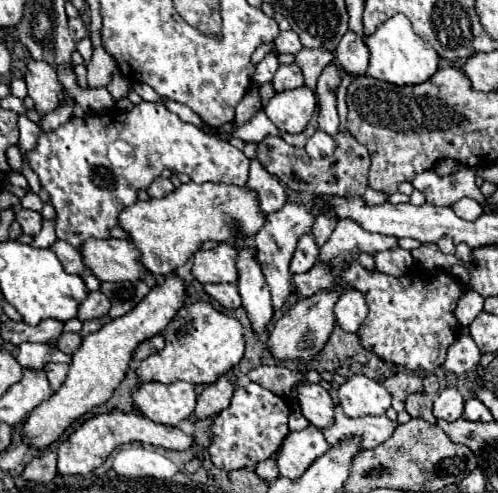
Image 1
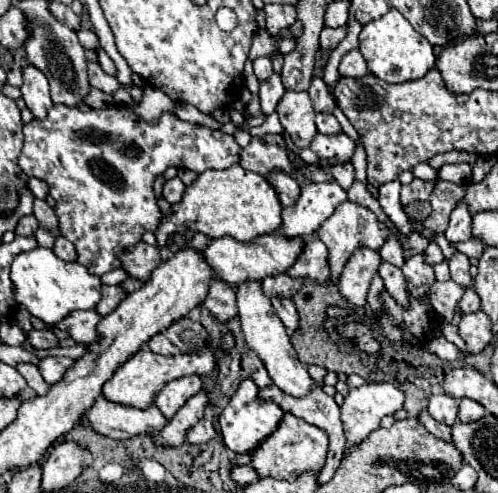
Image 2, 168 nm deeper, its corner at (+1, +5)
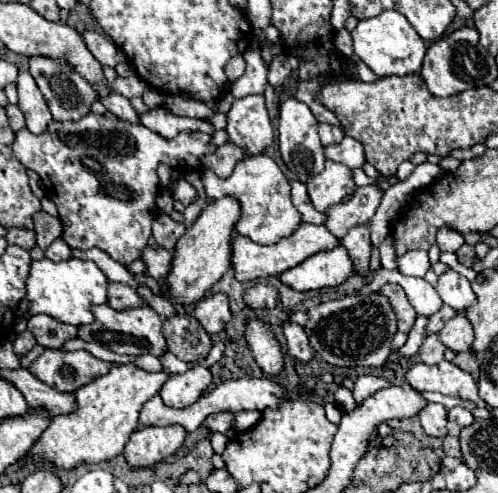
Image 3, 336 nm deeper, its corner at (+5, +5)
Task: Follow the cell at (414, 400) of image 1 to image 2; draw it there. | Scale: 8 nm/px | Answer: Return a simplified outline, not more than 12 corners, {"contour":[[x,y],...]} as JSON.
{"contour":[[420,411],[420,421],[432,435],[452,441],[450,427]]}

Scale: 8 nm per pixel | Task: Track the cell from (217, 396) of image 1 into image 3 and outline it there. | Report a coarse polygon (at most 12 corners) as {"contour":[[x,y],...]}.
{"contour":[[180,425],[130,433],[122,455],[132,471],[152,467],[182,447]]}

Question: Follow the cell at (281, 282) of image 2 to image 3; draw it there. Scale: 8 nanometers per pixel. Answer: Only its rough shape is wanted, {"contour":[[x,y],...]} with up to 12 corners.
{"contour":[[266,283],[246,289],[244,303],[254,311],[274,309],[278,293]]}

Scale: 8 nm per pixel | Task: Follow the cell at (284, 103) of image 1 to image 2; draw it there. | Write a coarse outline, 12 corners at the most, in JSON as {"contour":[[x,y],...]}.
{"contour":[[286,91],[276,113],[298,147],[316,135],[306,91]]}

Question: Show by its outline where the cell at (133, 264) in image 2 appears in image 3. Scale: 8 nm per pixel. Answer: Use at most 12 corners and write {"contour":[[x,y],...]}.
{"contour":[[146,247],[142,259],[154,279],[164,279],[172,267],[172,251]]}

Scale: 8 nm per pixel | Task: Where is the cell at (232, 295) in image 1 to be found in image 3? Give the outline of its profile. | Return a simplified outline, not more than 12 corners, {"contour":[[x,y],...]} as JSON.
{"contour":[[206,295],[194,317],[208,335],[222,333],[230,321],[228,297]]}

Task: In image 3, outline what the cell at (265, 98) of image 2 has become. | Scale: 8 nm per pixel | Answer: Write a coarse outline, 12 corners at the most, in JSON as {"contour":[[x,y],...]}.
{"contour":[[264,95],[234,99],[226,113],[230,143],[246,155],[274,139]]}

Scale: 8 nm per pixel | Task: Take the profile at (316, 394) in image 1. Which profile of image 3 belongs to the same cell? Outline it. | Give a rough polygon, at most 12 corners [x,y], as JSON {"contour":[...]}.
{"contour":[[262,321],[246,325],[254,361],[264,373],[284,367],[280,343]]}

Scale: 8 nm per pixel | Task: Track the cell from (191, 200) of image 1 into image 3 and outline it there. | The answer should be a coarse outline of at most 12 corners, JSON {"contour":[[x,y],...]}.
{"contour":[[264,153],[228,179],[202,173],[210,201],[232,195],[236,233],[270,245],[302,223],[290,181]]}

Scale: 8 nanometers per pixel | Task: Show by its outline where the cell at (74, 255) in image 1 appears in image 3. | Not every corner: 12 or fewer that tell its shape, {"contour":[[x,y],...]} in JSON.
{"contour":[[58,239],[46,249],[50,261],[72,257],[70,247]]}

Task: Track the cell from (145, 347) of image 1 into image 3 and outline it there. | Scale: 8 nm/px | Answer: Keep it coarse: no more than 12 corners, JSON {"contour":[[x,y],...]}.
{"contour":[[184,313],[164,319],[168,351],[182,361],[204,361],[210,335]]}

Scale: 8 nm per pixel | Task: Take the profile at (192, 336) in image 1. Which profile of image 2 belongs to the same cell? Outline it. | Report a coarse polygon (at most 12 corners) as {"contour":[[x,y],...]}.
{"contour":[[234,333],[218,347],[156,355],[140,349],[102,393],[146,409],[172,379],[210,375],[220,353],[234,349]]}

